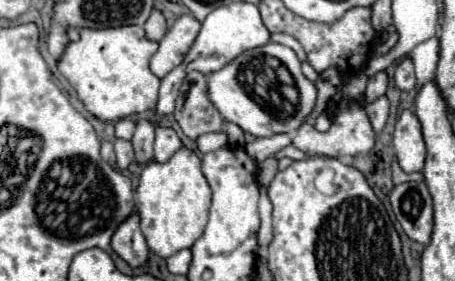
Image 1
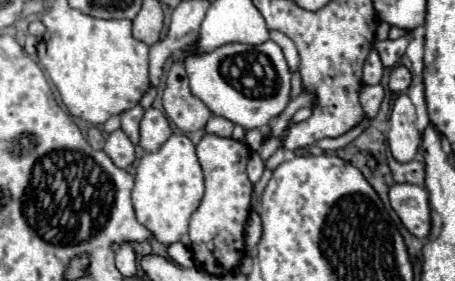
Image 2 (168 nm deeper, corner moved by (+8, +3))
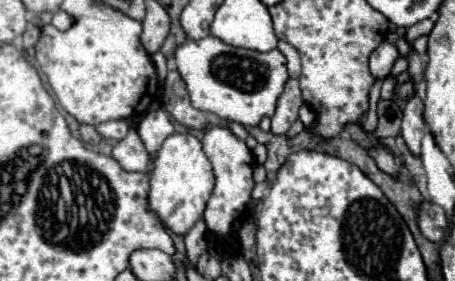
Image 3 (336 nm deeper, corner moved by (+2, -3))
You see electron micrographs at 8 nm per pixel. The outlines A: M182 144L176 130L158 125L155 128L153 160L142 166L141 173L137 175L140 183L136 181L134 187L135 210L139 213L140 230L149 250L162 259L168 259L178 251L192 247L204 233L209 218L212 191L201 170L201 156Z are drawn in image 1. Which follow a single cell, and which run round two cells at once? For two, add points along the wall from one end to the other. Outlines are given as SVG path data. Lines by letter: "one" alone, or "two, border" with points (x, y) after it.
A: two, border (182, 145), (165, 162), (153, 160)

